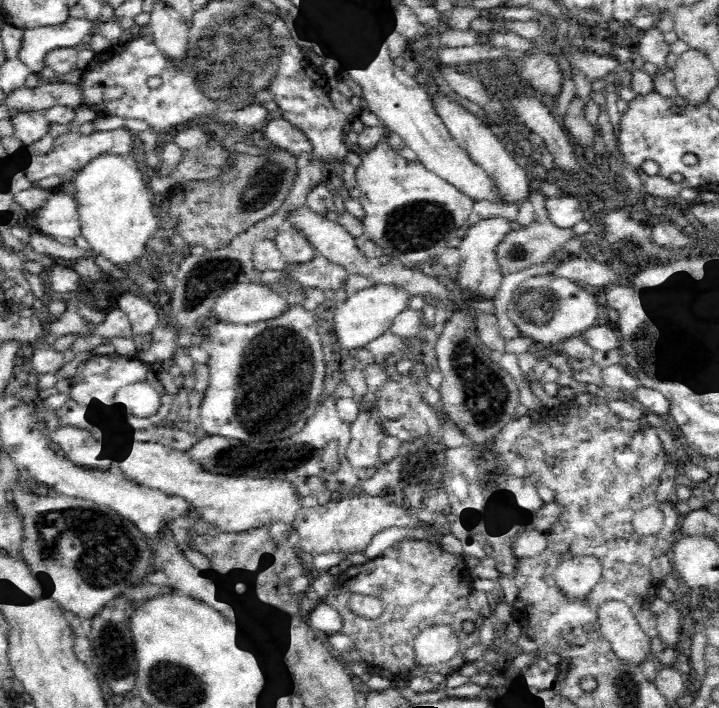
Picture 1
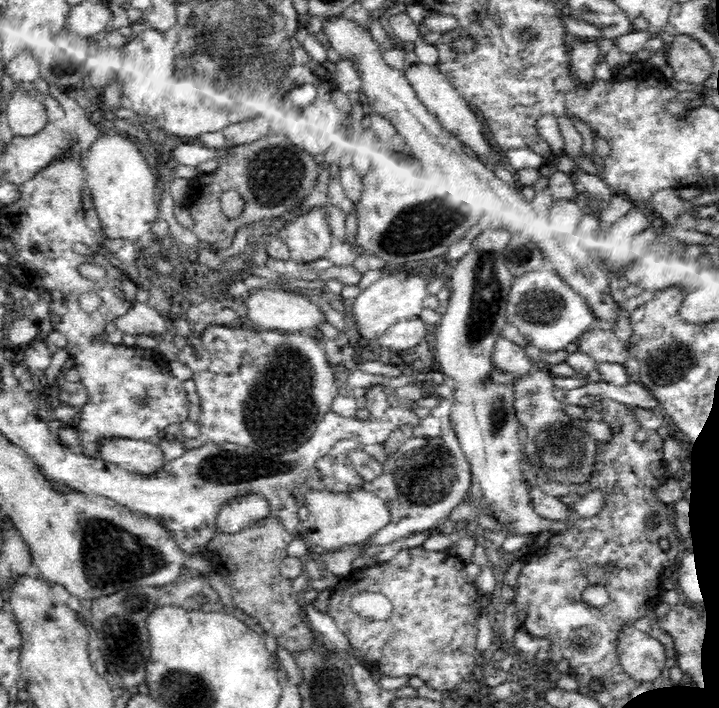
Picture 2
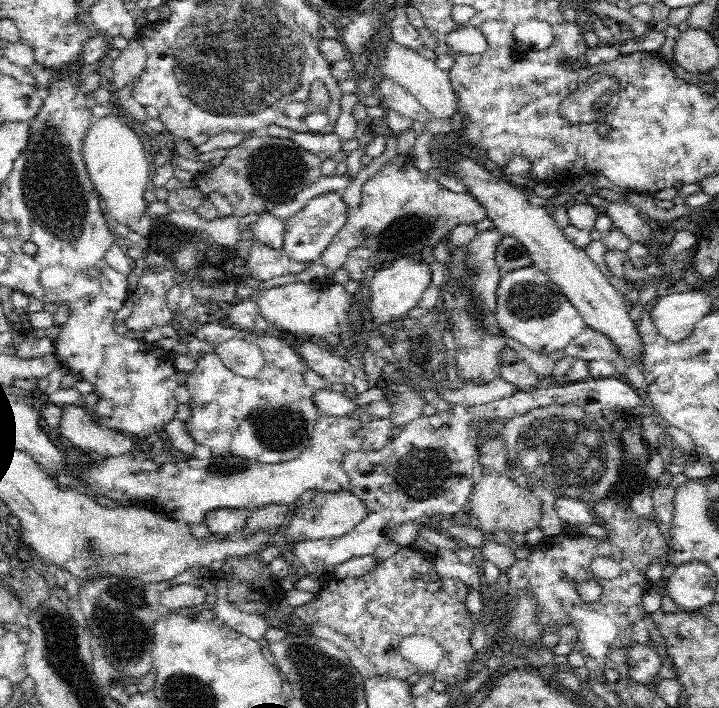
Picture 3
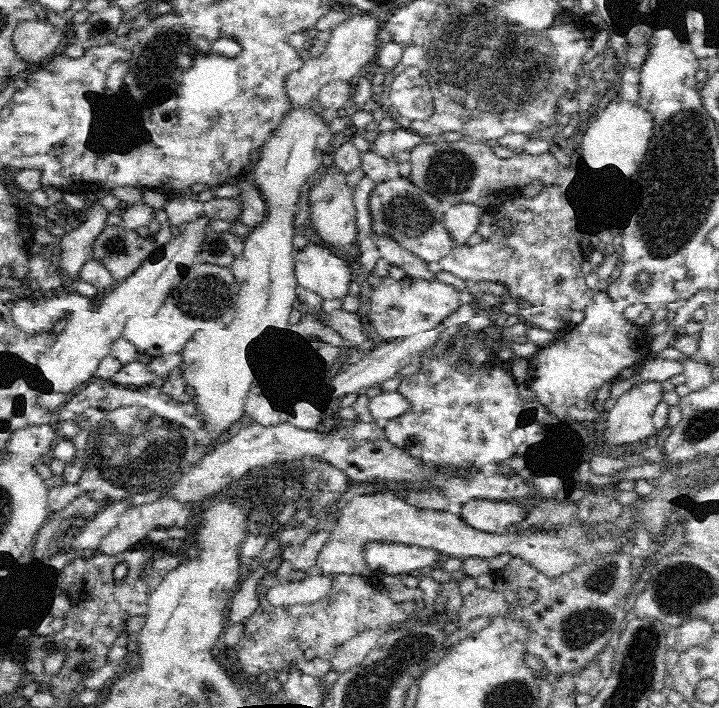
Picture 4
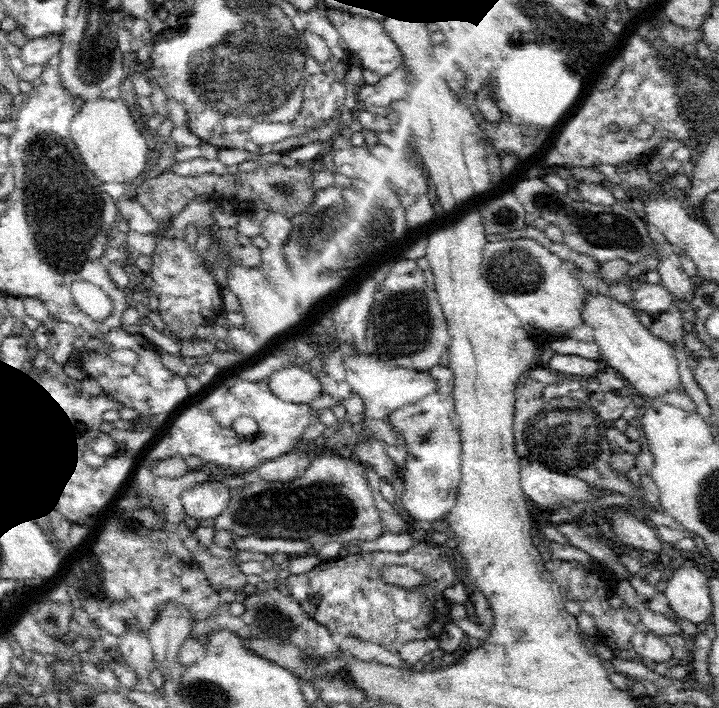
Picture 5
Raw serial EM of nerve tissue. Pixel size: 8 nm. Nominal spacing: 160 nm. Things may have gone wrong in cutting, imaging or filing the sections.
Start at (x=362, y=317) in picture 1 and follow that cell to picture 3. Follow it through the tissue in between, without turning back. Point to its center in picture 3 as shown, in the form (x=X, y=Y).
(x=394, y=291)

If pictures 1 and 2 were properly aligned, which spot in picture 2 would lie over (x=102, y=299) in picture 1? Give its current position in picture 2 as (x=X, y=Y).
(x=107, y=301)

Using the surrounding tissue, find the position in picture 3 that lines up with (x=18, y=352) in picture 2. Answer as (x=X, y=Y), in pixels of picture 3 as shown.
(x=13, y=350)

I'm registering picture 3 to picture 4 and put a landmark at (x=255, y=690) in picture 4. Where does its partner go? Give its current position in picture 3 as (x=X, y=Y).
(x=450, y=690)

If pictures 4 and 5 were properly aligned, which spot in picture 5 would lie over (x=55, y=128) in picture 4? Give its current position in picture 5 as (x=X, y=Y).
(x=668, y=107)

